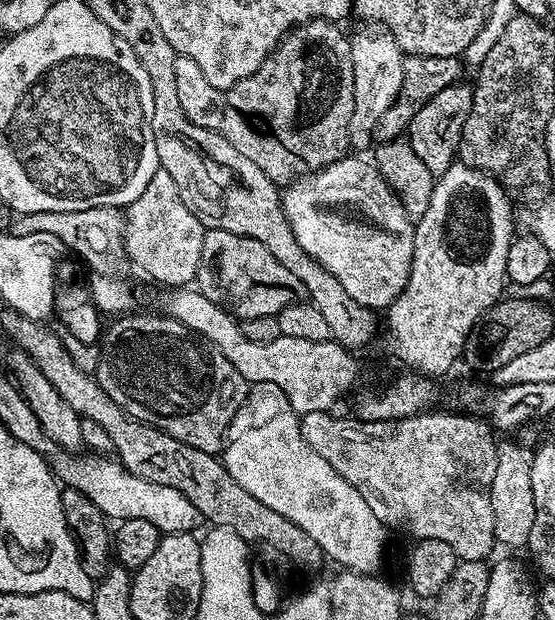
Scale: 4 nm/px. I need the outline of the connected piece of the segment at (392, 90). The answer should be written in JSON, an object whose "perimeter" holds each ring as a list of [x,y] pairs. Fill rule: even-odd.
{"perimeter":[[[387,29],[360,31],[351,36],[350,57],[354,61],[354,113],[350,117],[348,141],[353,148],[373,146],[382,113],[394,105],[402,89],[405,54]]]}

